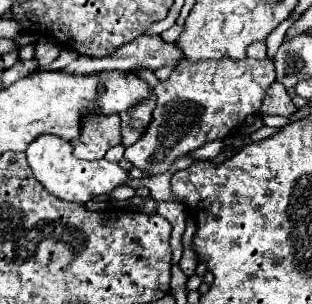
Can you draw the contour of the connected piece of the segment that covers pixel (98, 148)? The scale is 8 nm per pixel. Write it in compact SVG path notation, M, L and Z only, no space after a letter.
M88 111L88 115L80 119L78 139L70 141L70 145L74 149L74 157L78 159L102 159L110 147L120 145L120 117Z

